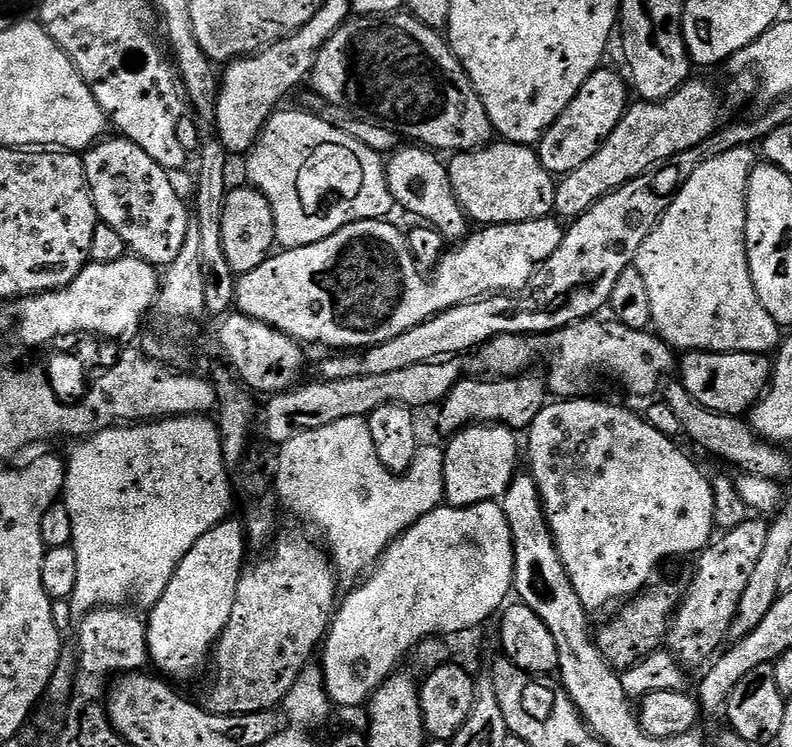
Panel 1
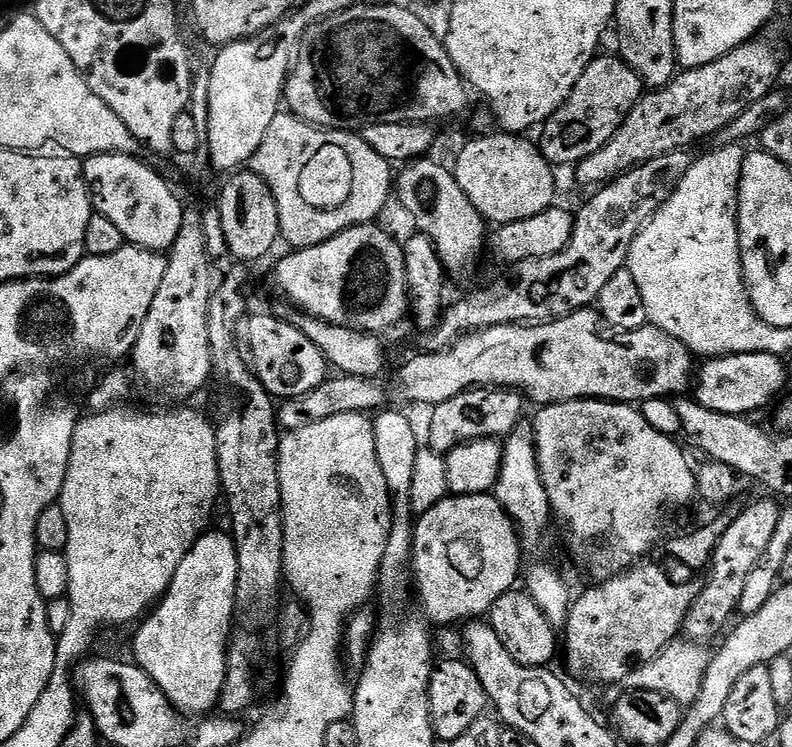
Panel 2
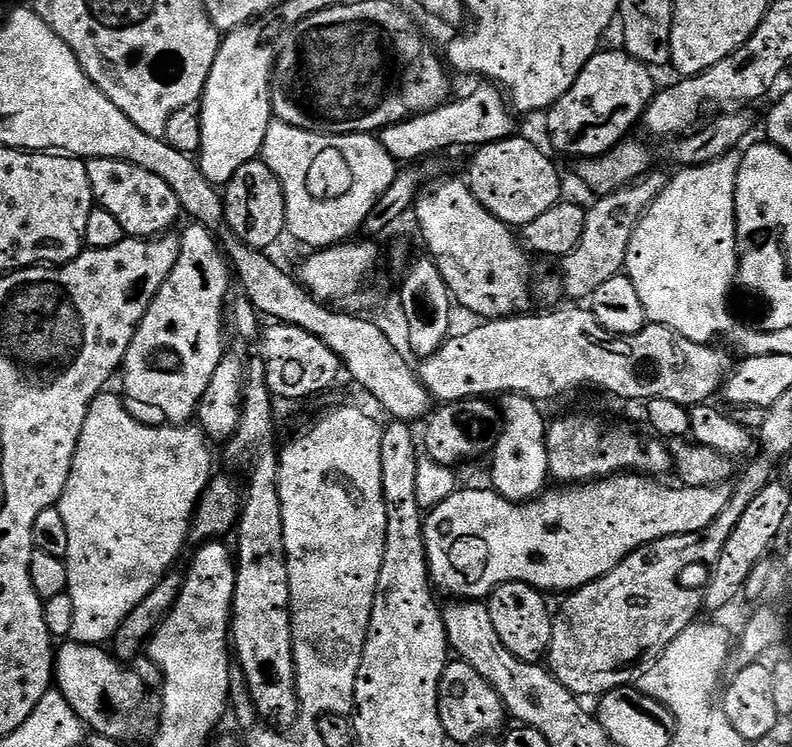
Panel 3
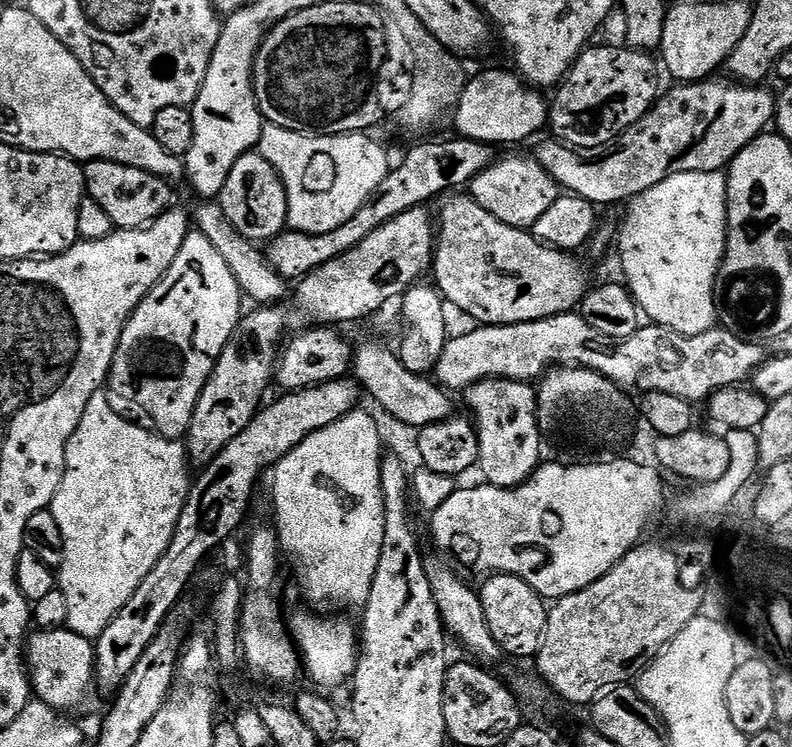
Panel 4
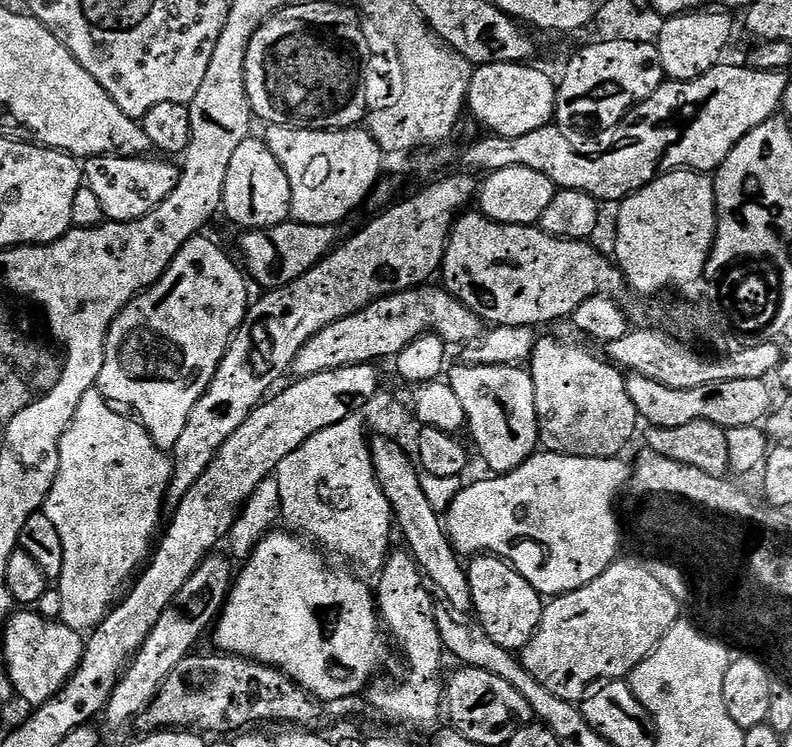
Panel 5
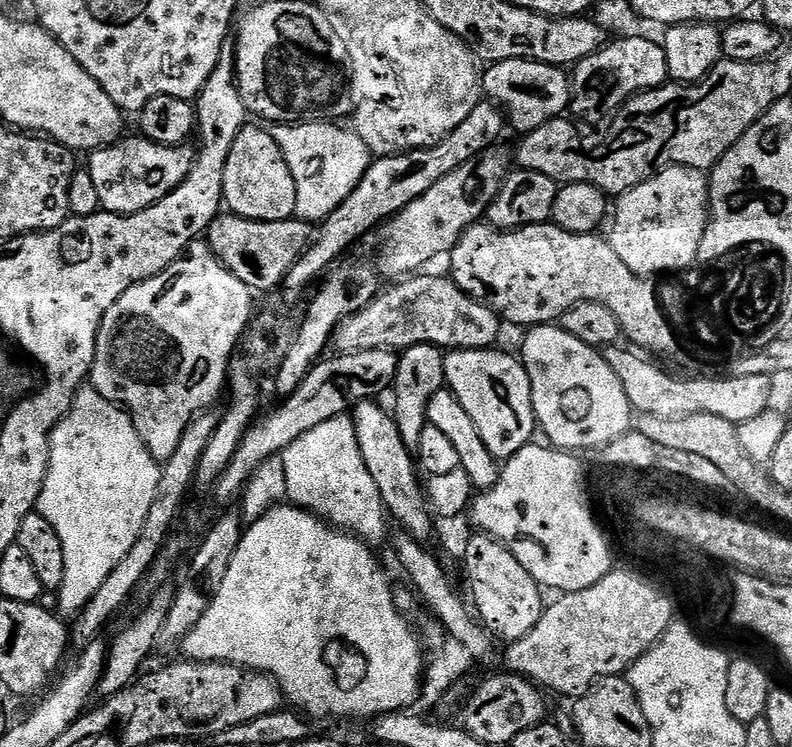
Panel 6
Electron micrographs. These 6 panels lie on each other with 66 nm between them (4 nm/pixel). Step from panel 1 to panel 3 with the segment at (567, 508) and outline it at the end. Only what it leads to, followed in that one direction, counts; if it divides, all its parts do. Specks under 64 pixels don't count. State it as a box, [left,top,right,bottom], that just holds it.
[547,416,673,486]

